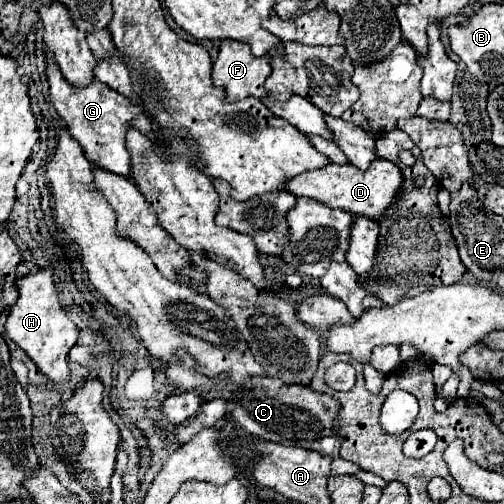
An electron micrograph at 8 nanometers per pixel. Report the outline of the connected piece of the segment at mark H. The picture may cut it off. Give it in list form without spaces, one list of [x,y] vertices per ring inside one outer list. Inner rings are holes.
[[[38,269],[36,273],[28,273],[16,281],[18,301],[14,303],[8,321],[6,335],[22,349],[26,355],[38,365],[38,369],[62,383],[68,379],[68,351],[78,341],[78,327],[70,321],[66,311],[58,301],[58,293],[52,281],[52,269]]]

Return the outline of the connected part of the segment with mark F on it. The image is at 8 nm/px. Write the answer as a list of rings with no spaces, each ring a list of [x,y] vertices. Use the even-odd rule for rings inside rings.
[[[224,39],[212,67],[212,79],[226,89],[226,101],[266,97],[264,79],[272,73],[268,57],[254,57],[246,43]]]

